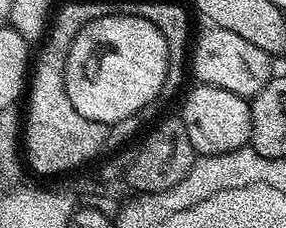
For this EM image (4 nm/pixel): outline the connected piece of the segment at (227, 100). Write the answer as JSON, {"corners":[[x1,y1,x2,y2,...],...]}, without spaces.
{"corners":[[199,83,186,96,180,117,188,139,199,157,235,152,250,144,252,114,250,100,220,86]]}

